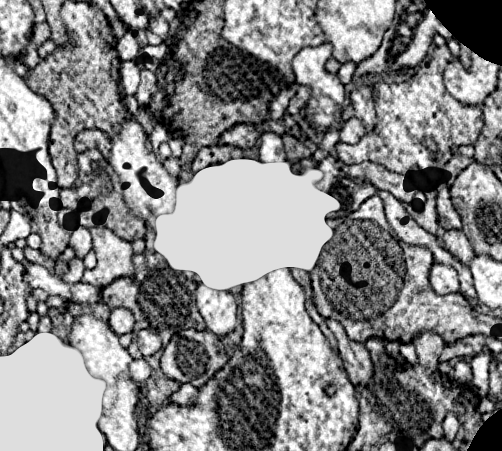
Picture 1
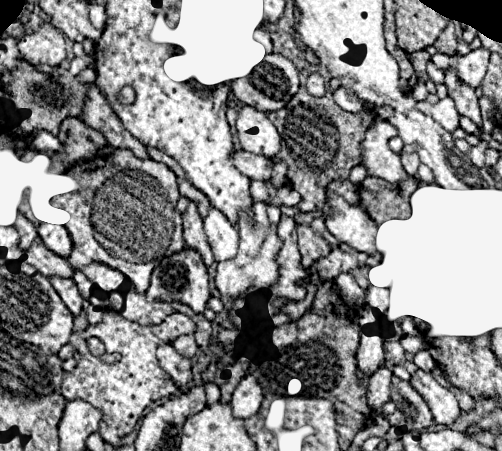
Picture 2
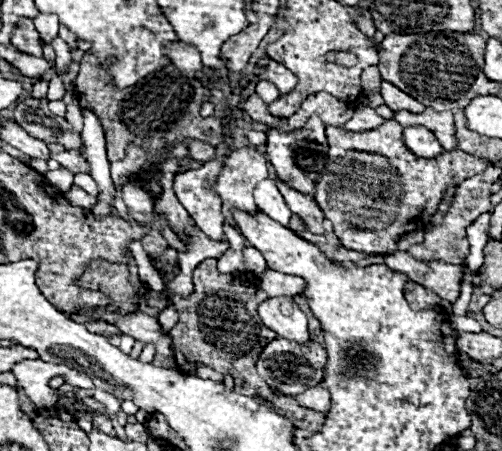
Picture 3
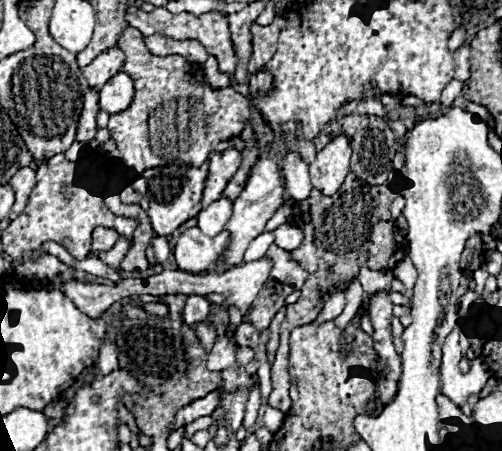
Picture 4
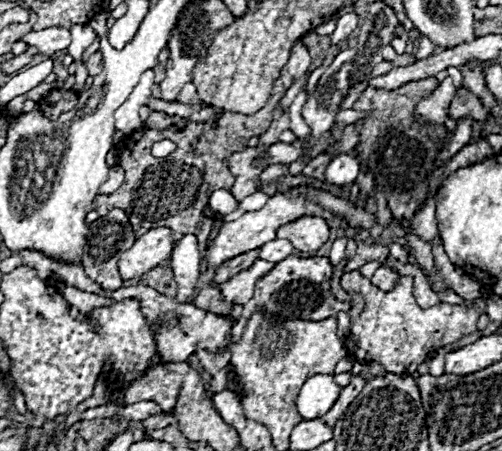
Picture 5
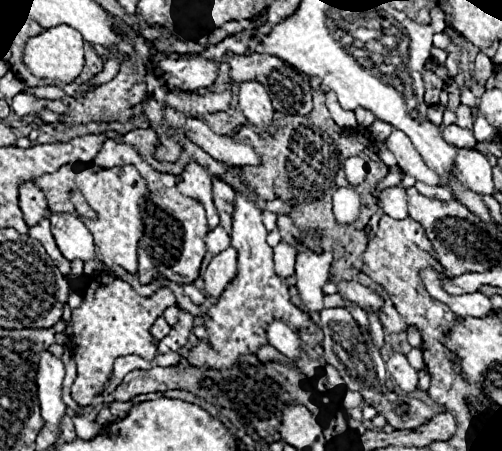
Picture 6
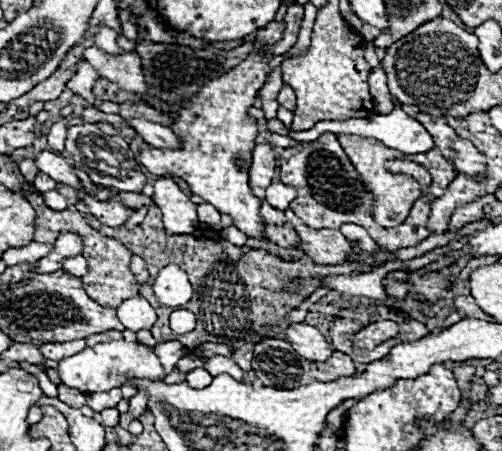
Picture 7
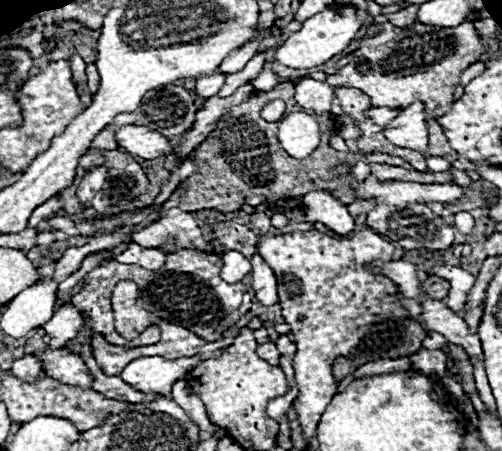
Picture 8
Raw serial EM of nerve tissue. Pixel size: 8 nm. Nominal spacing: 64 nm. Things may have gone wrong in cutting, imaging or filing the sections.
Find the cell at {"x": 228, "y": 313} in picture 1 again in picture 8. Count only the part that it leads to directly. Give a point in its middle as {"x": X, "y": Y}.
{"x": 143, "y": 142}

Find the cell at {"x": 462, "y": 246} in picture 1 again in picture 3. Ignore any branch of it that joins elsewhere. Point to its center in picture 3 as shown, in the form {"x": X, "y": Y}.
{"x": 442, "y": 124}

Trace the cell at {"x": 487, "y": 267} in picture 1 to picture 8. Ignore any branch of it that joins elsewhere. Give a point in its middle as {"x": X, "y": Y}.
{"x": 45, "y": 435}

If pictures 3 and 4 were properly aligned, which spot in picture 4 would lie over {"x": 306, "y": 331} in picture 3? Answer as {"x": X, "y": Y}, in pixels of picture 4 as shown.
{"x": 334, "y": 145}

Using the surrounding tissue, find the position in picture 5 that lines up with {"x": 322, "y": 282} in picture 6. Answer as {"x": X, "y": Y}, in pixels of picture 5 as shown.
{"x": 281, "y": 140}

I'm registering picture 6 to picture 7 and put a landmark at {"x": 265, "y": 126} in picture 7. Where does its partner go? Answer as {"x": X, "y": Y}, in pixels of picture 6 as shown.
{"x": 194, "y": 308}

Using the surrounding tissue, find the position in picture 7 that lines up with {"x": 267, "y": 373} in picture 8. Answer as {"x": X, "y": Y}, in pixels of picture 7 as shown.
{"x": 299, "y": 85}

